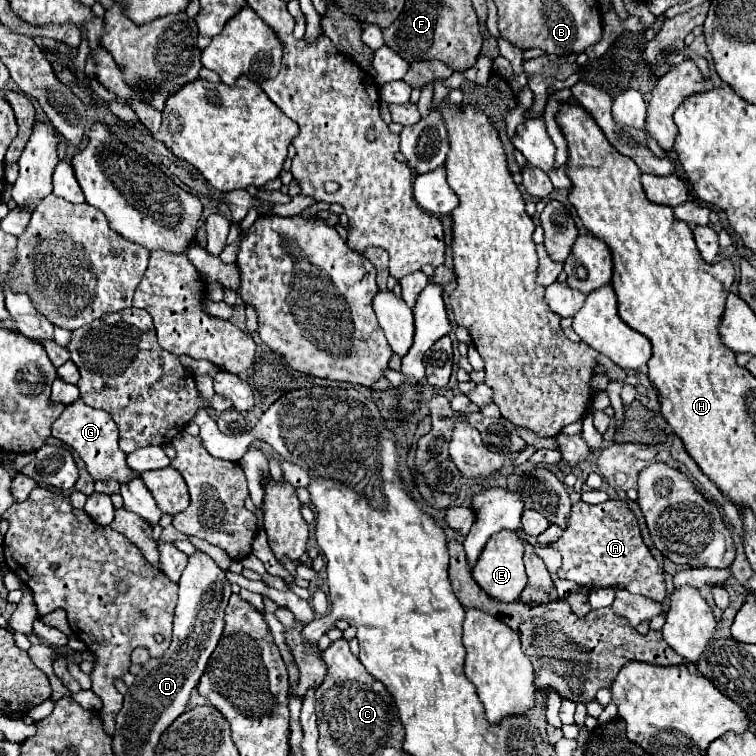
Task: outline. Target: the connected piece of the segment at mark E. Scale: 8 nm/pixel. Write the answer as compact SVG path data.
M500 530L486 542L484 550L480 552L480 556L472 568L472 576L478 582L478 586L484 592L488 592L492 598L498 598L502 602L514 602L514 600L518 600L520 592L528 584L522 554L524 554L524 546L520 546L520 540L516 538L516 534L512 530Z

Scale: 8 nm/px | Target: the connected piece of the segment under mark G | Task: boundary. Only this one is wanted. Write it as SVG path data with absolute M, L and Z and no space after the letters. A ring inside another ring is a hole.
M78 400L72 406L66 406L60 418L52 424L52 436L78 452L78 456L86 462L86 470L94 482L116 480L120 484L126 484L132 478L140 478L140 474L126 464L126 454L118 446L118 426L104 410L84 406L84 402Z

